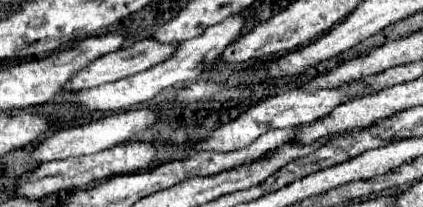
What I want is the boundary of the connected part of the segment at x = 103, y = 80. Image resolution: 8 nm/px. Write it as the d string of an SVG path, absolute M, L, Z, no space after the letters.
M149 38L133 42L133 44L125 46L125 48L119 48L115 52L109 52L109 54L97 58L87 68L79 70L61 90L83 90L83 88L95 88L95 86L101 86L101 84L107 84L107 82L117 82L121 78L133 76L137 72L143 72L143 70L155 66L157 62L167 60L167 56L171 56L175 52L175 48L177 48L177 44L161 44L161 42L153 42Z

